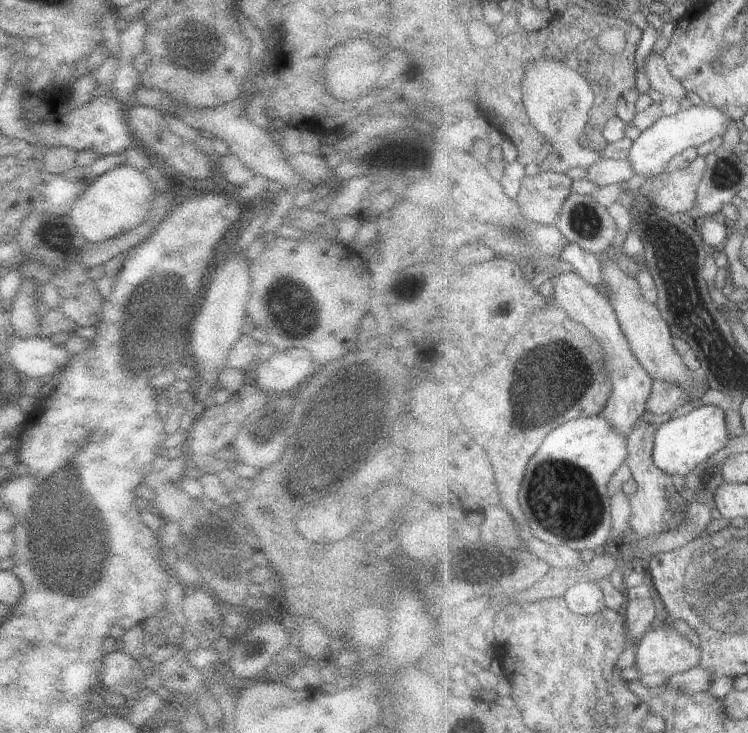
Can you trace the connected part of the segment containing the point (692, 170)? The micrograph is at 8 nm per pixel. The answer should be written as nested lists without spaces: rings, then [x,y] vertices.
[[[700,156],[687,168],[664,172],[656,177],[648,178],[638,192],[653,205],[668,209],[671,213],[689,213],[697,206],[700,186],[706,175],[706,164],[708,164],[707,156]]]

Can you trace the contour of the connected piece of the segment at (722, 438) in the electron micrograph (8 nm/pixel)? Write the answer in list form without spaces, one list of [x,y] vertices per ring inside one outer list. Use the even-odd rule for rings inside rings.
[[[701,405],[693,412],[670,419],[659,427],[655,440],[655,463],[671,475],[679,474],[685,478],[688,472],[696,470],[700,464],[708,463],[712,456],[726,448],[732,438],[728,426],[728,411],[724,412],[714,405]]]

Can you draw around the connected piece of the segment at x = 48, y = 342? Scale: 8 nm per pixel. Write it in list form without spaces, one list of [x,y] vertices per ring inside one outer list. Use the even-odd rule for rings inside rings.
[[[14,334],[8,356],[16,370],[25,378],[51,378],[55,372],[64,372],[71,361],[71,354],[65,345],[57,344],[50,337],[23,339]]]

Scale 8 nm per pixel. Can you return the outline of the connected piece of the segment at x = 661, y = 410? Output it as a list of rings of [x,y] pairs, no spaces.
[[[655,379],[653,396],[647,405],[650,414],[659,415],[674,412],[688,402],[690,402],[690,396],[686,394],[686,388],[668,381]]]

